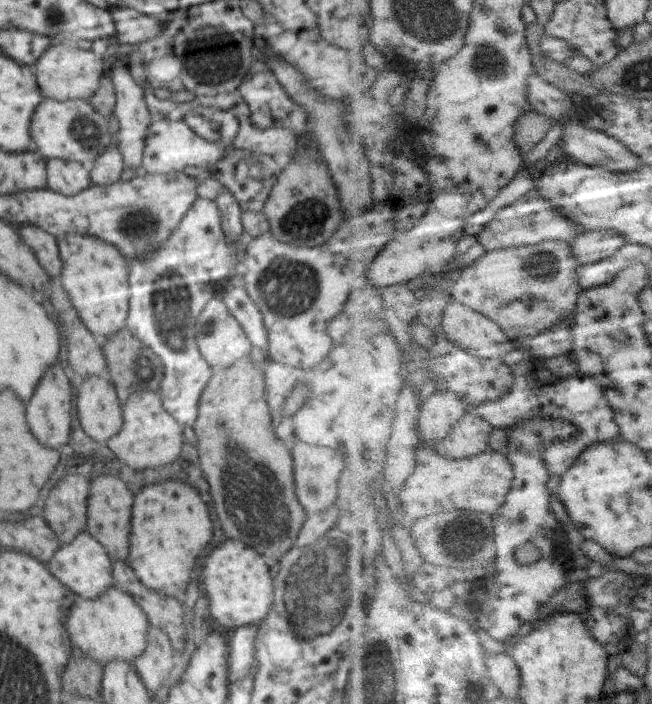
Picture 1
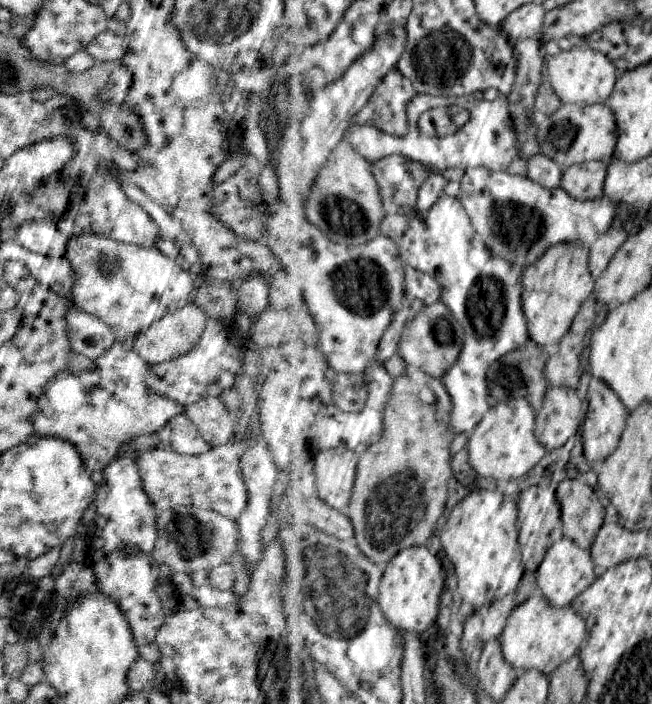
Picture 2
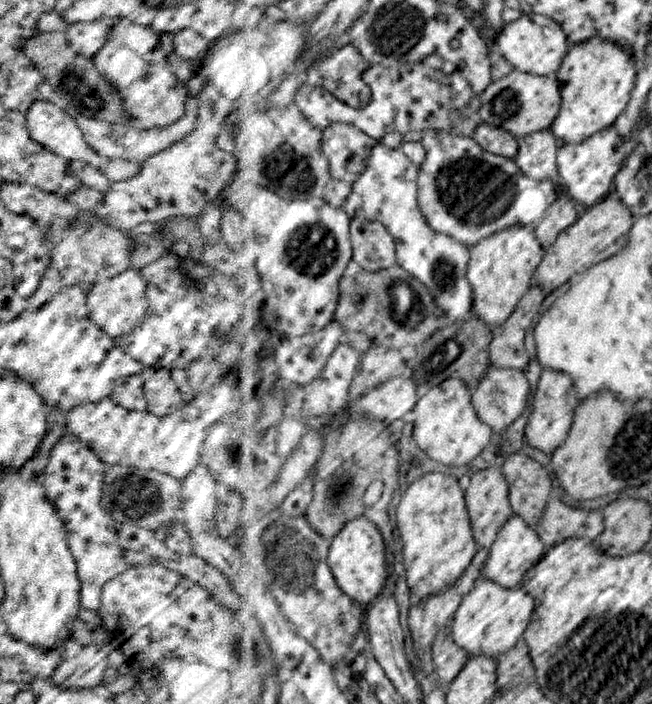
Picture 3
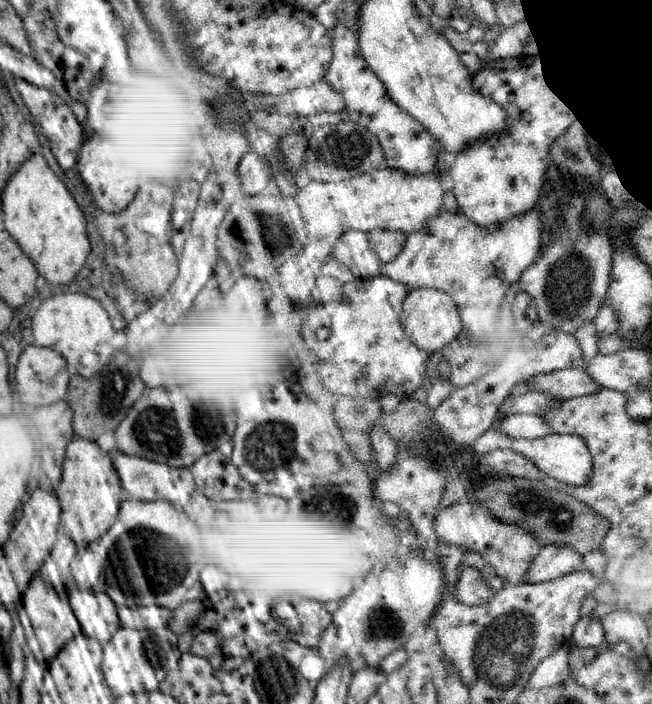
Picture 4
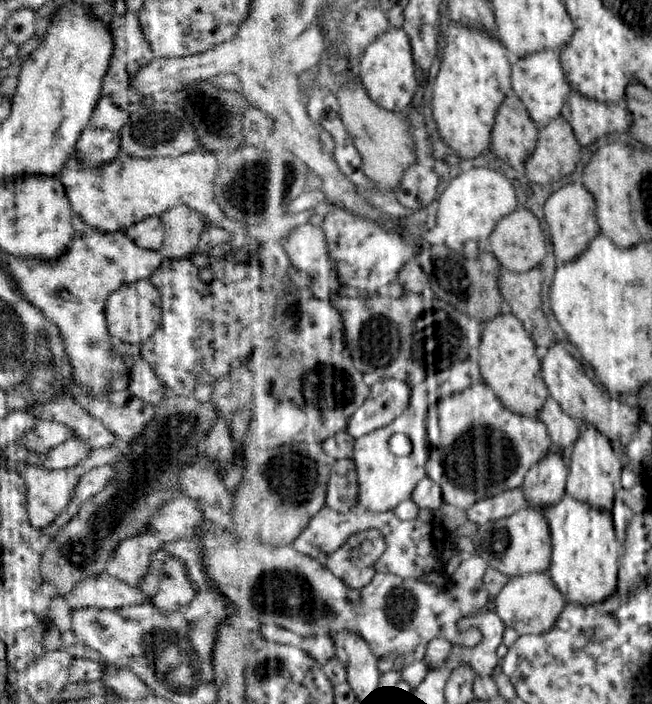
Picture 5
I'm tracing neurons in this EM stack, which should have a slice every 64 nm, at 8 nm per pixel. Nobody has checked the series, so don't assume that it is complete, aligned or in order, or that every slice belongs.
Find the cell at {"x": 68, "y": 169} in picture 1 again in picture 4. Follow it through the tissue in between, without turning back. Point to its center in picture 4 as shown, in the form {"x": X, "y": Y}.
{"x": 99, "y": 617}

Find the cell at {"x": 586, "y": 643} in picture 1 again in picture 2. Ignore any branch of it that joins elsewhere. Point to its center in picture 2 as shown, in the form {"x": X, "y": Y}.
{"x": 85, "y": 663}

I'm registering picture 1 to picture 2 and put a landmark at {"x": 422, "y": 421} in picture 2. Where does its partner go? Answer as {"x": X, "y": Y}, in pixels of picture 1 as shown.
{"x": 229, "y": 421}

